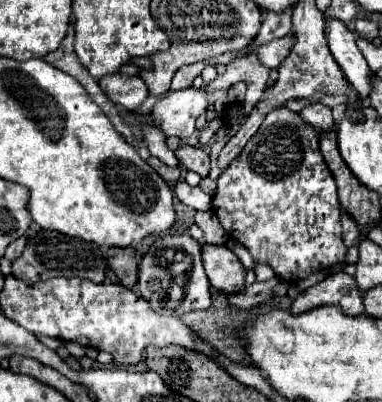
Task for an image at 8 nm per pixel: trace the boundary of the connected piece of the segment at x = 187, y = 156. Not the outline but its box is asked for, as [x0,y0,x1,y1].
[176,146,210,176]

